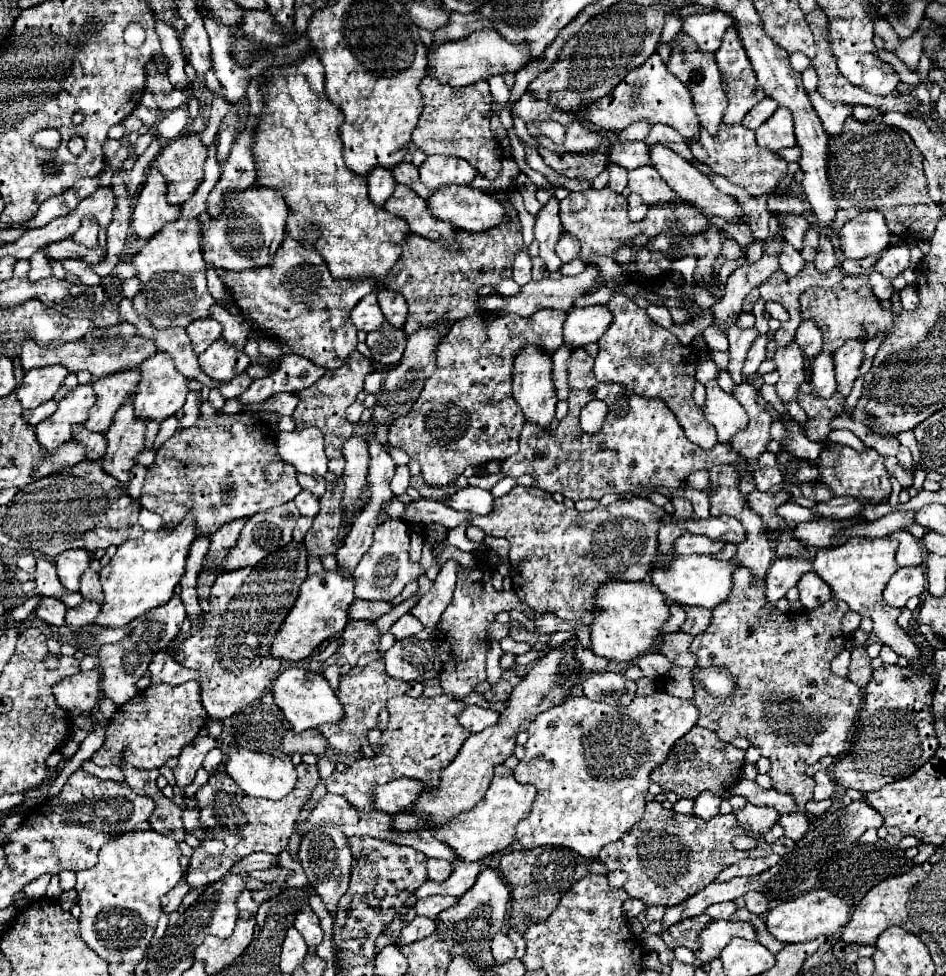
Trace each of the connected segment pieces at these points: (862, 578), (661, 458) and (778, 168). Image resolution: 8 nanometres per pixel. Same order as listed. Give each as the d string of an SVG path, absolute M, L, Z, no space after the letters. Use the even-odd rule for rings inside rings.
M855 536L841 546L819 548L815 562L813 562L813 572L829 584L835 598L847 602L851 610L859 612L861 616L869 616L875 622L875 634L883 644L891 646L899 656L905 656L913 668L923 668L925 658L923 658L921 650L911 642L911 638L905 634L905 630L897 626L897 616L901 610L887 606L881 596L889 578L897 572L895 552L897 552L897 540L893 540L893 538L873 538L871 540L871 538Z
M577 348L571 352L571 358L567 362L569 372L569 412L559 422L557 430L545 430L537 424L525 422L521 436L519 436L519 452L513 454L509 460L501 462L501 474L509 478L521 478L529 474L535 480L535 488L545 490L549 494L563 494L565 498L583 500L583 498L595 498L599 500L607 492L627 494L637 490L639 486L667 486L667 488L679 488L685 484L685 476L695 470L709 470L713 466L725 464L725 462L741 462L741 458L731 452L729 444L717 444L711 450L697 448L697 444L689 442L681 424L669 410L669 406L663 400L657 398L645 398L635 392L631 392L623 384L607 384L599 382L593 376L593 356L585 352L585 348ZM591 400L603 400L609 406L609 412L605 416L605 422L597 434L587 434L579 426L579 412L585 408Z
M721 124L715 138L709 136L709 132L705 132L705 128L701 128L699 140L691 140L689 148L699 162L707 164L715 174L725 176L729 182L745 188L747 194L753 198L761 198L761 196L773 192L787 174L787 160L783 160L777 152L759 150L753 130L749 130L741 124L733 124L733 126Z

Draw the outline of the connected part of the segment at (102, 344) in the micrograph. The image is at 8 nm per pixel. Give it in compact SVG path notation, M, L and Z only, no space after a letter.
M127 322L115 324L105 330L93 330L89 336L77 340L77 342L67 342L57 348L43 348L39 346L33 338L25 338L21 342L21 352L23 352L23 368L33 370L33 368L45 368L45 366L65 366L69 372L79 372L79 370L89 370L93 378L99 376L109 376L109 372L119 372L119 368L133 368L133 364L141 364L145 358L153 356L157 352L157 346L153 340L145 340L135 334L135 328Z

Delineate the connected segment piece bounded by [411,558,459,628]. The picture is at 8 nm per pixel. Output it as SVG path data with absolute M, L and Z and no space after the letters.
M449 558L437 580L433 582L433 588L419 598L417 606L411 610L411 614L427 628L435 628L443 610L447 608L449 600L453 598L453 590L455 590L455 582L457 582L457 566L459 562L455 558Z

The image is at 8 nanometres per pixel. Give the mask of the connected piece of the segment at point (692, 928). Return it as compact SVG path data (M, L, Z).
M701 914L701 916L697 916L697 918L681 920L681 922L673 924L673 926L669 926L669 928L661 934L661 938L663 938L667 944L671 944L673 948L675 948L675 946L687 946L687 948L693 950L693 944L697 944L697 932L701 932L701 928L705 928L707 922L711 922L711 920L709 920L709 916L705 916L705 914Z

